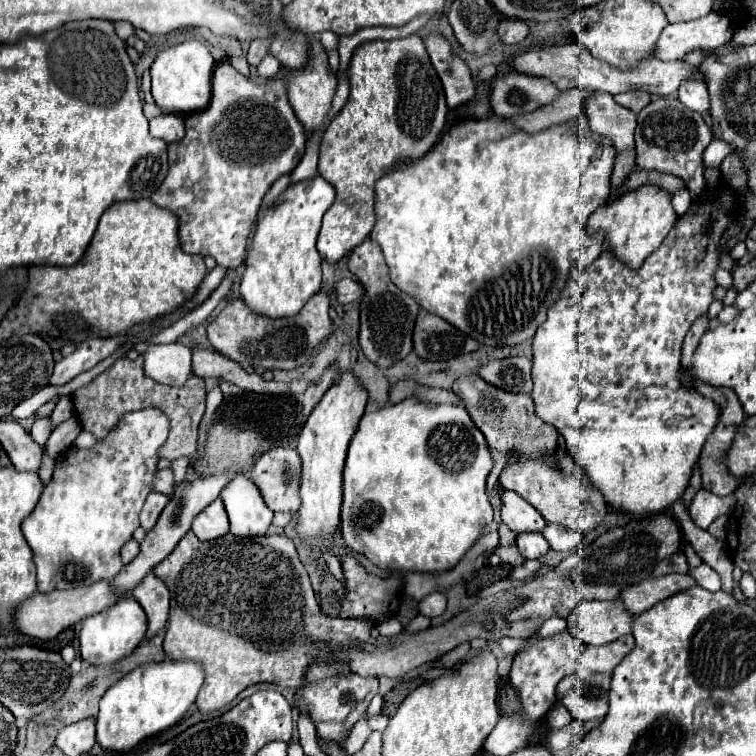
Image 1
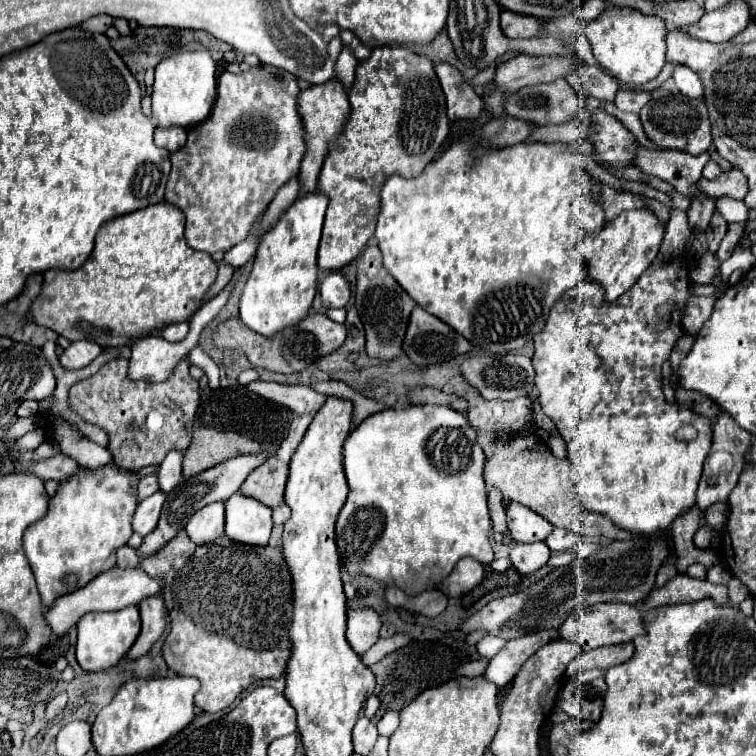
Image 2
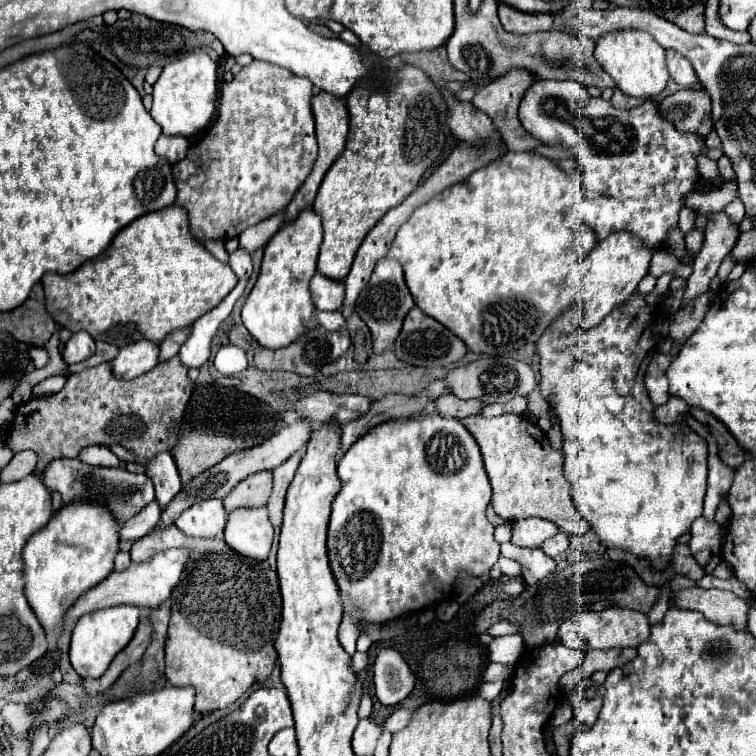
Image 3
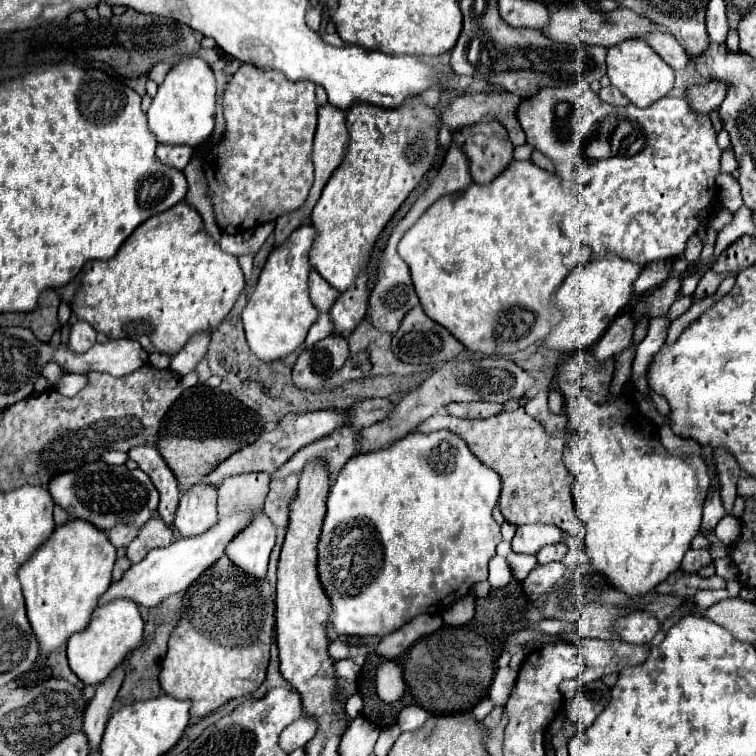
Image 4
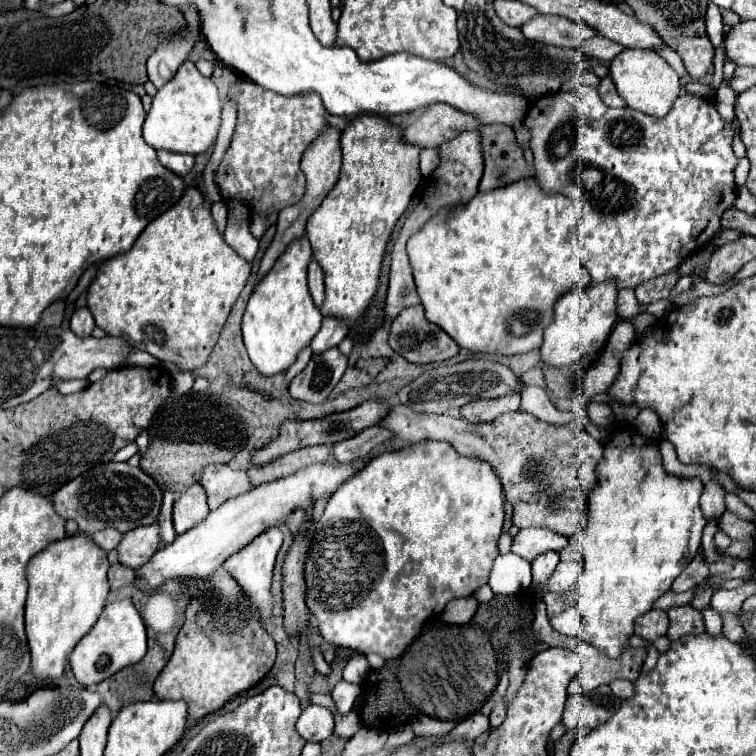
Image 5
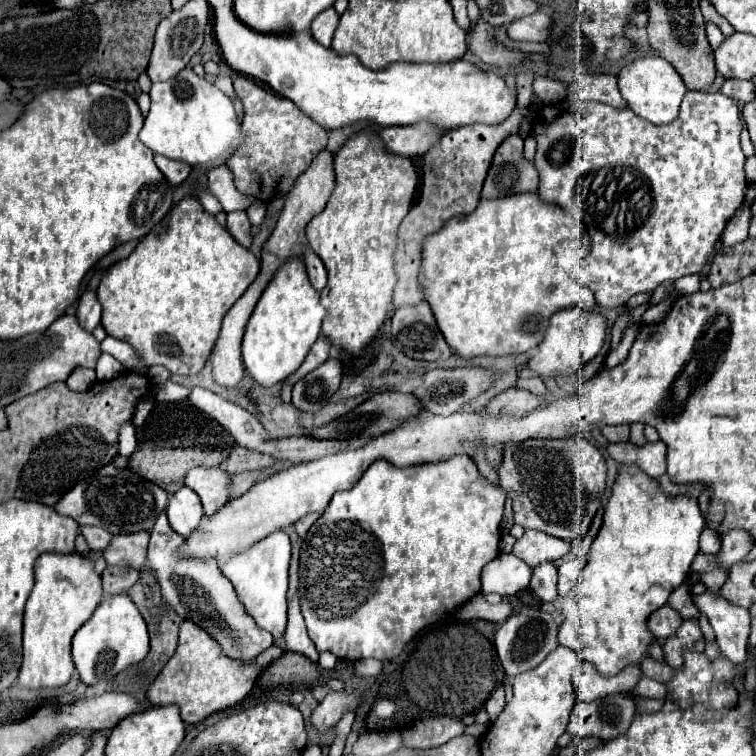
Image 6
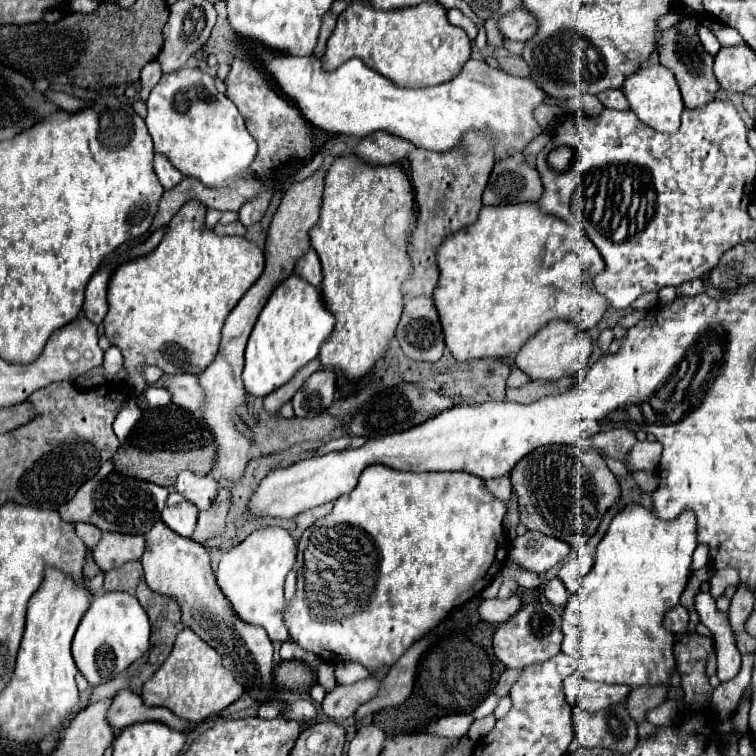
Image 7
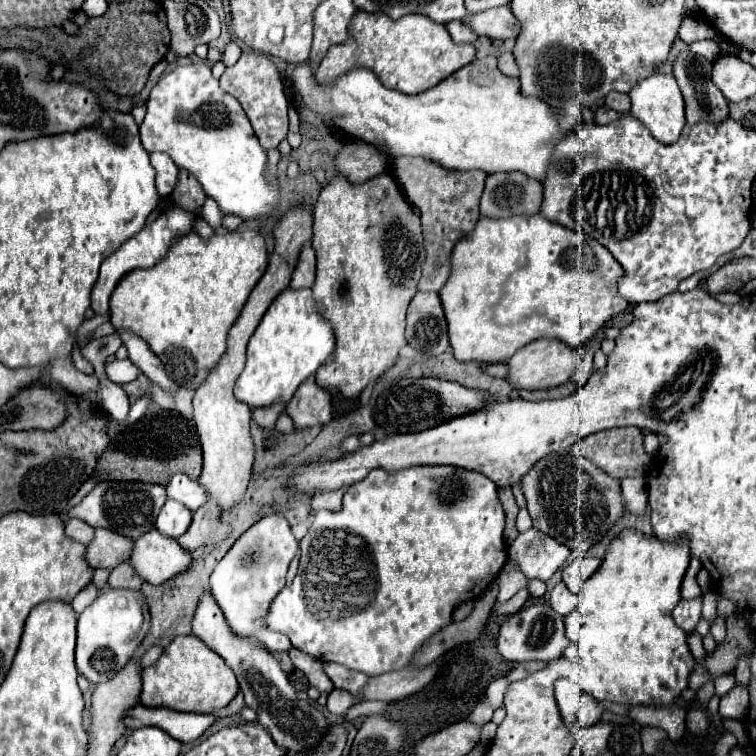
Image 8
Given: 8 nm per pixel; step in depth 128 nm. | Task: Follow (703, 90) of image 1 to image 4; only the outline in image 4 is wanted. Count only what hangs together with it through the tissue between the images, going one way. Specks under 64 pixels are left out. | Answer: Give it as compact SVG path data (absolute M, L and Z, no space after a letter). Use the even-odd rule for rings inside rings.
M654 32L654 34L646 36L644 40L660 54L660 58L662 58L672 70L686 70L686 68L688 68L690 58L686 56L686 50L676 42L674 36L662 34L662 32Z

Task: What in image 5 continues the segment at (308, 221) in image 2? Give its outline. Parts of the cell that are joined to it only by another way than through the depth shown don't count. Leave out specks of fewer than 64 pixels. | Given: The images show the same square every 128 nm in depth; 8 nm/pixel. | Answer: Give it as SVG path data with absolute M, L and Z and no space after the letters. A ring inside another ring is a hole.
M306 236L294 240L288 250L274 262L272 270L258 282L254 294L248 300L242 318L244 346L252 364L264 376L284 372L298 356L298 352L310 344L314 334L320 330L322 314L312 302L306 284L308 264L312 260L312 248Z

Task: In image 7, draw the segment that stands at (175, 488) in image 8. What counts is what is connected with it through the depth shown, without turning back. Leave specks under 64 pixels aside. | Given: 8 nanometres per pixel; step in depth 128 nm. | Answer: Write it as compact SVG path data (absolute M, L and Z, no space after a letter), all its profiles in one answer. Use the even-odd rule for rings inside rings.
M182 472L176 480L176 490L188 498L190 502L194 502L198 506L198 510L208 510L218 494L218 480L210 474L206 476L196 476L194 472Z

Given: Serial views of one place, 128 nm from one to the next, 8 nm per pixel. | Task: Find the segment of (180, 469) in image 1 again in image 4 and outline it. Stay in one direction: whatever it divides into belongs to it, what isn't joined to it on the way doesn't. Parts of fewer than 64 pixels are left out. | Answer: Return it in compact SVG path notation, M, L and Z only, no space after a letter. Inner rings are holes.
M136 446L128 450L128 458L132 458L140 470L144 470L150 480L154 482L156 490L160 492L160 504L158 504L158 514L166 524L172 524L176 506L180 502L180 490L178 482L164 462L162 454L158 452L156 446Z

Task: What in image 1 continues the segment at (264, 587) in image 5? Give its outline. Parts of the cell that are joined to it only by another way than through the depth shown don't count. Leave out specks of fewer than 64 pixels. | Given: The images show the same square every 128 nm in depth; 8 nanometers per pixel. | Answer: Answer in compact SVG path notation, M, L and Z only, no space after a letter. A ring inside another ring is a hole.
M238 474L224 486L220 494L228 518L230 532L234 536L262 536L272 524L272 510L266 506L258 486L244 476Z

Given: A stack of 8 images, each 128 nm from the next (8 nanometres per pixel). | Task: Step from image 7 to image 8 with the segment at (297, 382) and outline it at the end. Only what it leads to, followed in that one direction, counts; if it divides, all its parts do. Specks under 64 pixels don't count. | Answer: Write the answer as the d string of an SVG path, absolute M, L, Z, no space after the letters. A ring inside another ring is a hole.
M276 402L276 406L264 406L264 408L260 408L260 410L254 410L252 414L254 414L254 418L256 418L256 422L258 422L260 426L272 428L272 426L276 424L278 416L282 414L282 410L284 410L284 404L282 404L282 402Z

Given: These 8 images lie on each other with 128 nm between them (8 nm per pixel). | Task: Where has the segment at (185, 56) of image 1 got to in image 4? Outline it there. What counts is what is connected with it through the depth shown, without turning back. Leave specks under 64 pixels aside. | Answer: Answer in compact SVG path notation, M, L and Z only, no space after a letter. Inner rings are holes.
M186 56L166 74L164 82L148 108L148 126L160 144L198 146L214 130L216 114L216 80L210 64L198 56Z

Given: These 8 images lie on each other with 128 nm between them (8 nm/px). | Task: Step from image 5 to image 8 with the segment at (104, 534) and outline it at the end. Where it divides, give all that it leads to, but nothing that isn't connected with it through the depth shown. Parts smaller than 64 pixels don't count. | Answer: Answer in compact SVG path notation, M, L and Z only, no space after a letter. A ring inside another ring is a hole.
M68 518L66 520L66 534L82 544L90 544L94 538L94 528L88 526L86 522L78 520L78 518Z

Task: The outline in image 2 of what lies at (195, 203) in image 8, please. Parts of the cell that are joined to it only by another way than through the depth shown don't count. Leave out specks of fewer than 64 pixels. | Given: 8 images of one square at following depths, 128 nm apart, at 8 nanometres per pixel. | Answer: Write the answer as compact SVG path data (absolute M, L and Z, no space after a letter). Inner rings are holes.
M158 202L144 210L104 222L96 234L96 246L90 258L78 270L46 270L42 290L32 302L28 316L36 324L52 328L70 342L92 340L102 348L116 348L144 332L188 320L200 308L208 286L216 280L216 272L218 266L208 254L196 252L186 244L182 210L172 204Z

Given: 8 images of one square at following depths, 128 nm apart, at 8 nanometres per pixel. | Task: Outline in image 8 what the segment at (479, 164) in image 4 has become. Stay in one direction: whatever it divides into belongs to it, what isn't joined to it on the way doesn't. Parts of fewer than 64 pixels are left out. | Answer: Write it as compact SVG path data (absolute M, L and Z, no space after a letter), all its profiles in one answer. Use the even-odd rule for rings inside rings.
M496 172L486 178L480 214L488 218L508 218L516 214L536 214L542 204L542 182L520 172Z

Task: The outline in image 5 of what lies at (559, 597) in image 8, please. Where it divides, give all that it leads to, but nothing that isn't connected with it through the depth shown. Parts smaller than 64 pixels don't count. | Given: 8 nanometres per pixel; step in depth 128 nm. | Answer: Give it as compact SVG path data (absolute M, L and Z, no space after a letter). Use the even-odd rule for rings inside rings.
M548 552L548 554L542 554L540 558L536 558L534 562L532 562L532 584L534 586L538 586L538 584L544 584L548 578L550 578L550 574L554 572L554 568L556 568L556 564L558 564L558 552Z

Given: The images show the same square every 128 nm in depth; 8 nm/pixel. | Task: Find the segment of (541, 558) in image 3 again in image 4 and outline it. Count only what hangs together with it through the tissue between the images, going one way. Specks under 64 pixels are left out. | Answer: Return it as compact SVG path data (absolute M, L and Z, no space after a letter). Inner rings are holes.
M548 562L548 564L544 564L544 566L537 564L528 574L526 580L522 582L524 592L526 592L532 600L536 600L540 594L548 592L548 590L554 586L554 582L556 582L558 578L562 578L562 574L564 574L564 564L562 564L562 562Z

